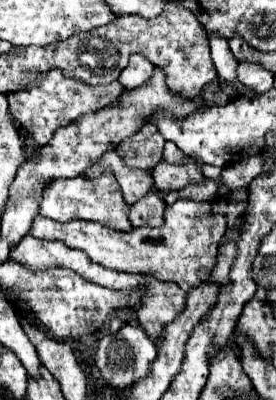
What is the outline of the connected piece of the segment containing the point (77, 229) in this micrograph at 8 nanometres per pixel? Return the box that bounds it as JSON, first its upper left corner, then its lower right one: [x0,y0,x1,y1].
[30,199,226,291]

